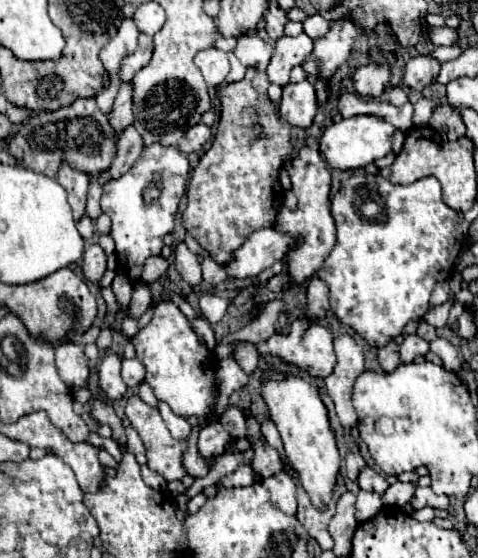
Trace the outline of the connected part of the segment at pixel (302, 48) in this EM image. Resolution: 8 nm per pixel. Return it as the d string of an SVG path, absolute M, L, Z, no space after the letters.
M301 33L297 37L281 37L275 45L275 53L267 67L267 77L271 83L285 87L289 83L289 71L295 65L301 65L313 51L313 41Z

